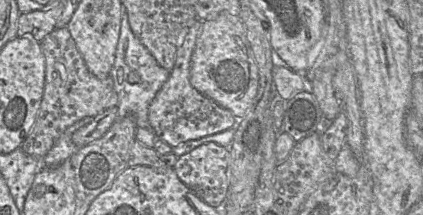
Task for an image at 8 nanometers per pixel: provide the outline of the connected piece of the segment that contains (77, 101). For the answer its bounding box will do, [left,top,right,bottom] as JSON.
[21,27,115,158]

